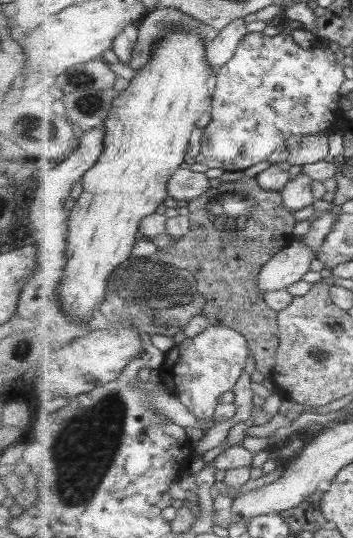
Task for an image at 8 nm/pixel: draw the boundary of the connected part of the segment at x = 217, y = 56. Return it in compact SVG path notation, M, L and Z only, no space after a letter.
M244 19L232 21L214 40L208 40L207 59L216 71L229 63L236 54L242 39L248 34L248 25Z

